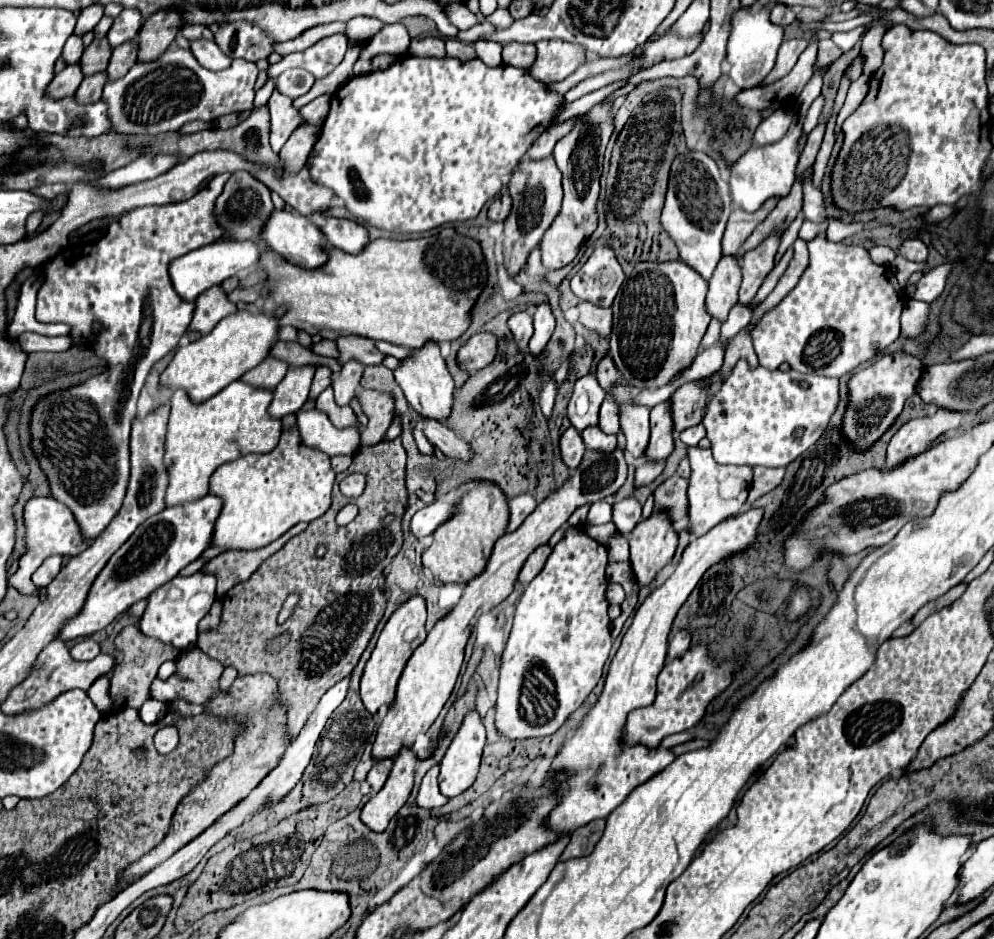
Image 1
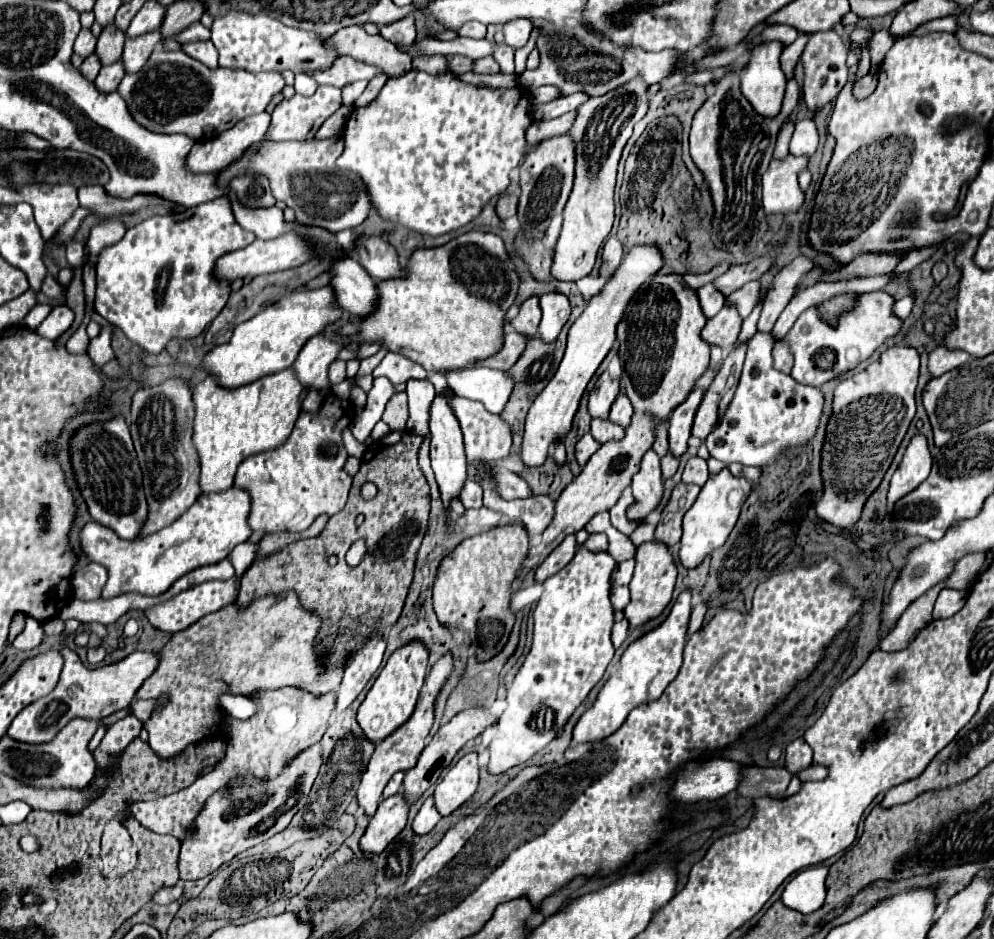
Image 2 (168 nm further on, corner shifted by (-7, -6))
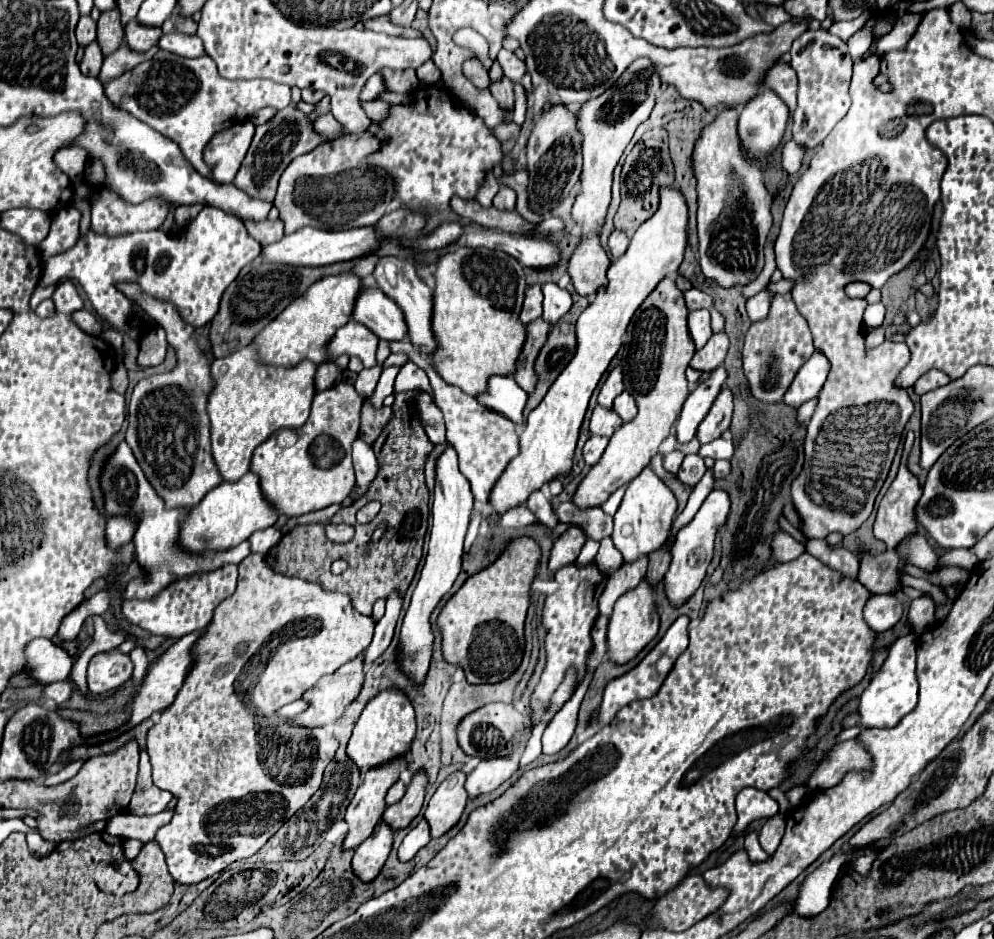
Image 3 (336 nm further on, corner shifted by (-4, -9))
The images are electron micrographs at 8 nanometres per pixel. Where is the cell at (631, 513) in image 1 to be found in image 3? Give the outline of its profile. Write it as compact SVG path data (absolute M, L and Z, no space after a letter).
M623 485L623 487L619 487L605 503L601 503L601 509L607 513L607 515L615 515L615 511L619 509L619 505L621 505L621 499L623 499L623 493L625 493L625 489L627 489L627 485Z

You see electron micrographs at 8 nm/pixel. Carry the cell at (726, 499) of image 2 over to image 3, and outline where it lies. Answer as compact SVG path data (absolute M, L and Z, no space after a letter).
M711 491L709 497L703 501L701 509L697 511L697 515L693 517L693 521L677 533L675 545L671 549L671 565L663 579L665 595L673 607L681 607L683 603L687 603L695 595L695 591L701 587L707 567L713 559L715 533L727 521L727 513L729 513L729 495L725 491Z

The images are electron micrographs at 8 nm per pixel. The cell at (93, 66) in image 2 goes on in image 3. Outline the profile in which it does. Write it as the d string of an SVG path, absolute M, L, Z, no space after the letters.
M93 41L89 47L85 47L85 55L81 59L81 71L85 75L91 75L91 77L97 77L99 71L101 71L101 65L103 65L103 53L101 53L101 47L97 45L97 41Z

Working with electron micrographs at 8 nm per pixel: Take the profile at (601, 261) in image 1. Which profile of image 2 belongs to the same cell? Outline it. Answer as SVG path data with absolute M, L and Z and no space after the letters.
M608 236L604 250L602 250L602 266L600 266L600 278L612 278L614 270L622 262L622 244L616 236Z

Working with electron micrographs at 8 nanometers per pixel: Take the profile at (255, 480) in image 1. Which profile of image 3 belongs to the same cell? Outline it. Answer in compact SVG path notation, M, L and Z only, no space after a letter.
M341 381L321 391L313 399L311 415L303 427L299 427L297 443L291 447L279 447L277 435L269 437L253 453L251 471L261 477L261 489L267 501L271 501L281 515L299 517L317 509L325 509L333 503L343 503L355 485L351 467L351 445L359 437L359 415L363 397L355 387Z

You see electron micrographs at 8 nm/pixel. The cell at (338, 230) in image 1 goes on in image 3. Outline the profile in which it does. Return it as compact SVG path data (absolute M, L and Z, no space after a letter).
M383 257L377 265L377 269L373 271L373 279L377 283L377 287L389 297L393 299L405 313L405 321L409 325L409 335L411 335L411 343L415 347L419 347L419 351L423 355L431 355L437 351L437 341L433 337L431 331L431 315L433 315L433 289L429 285L425 285L417 273L415 273L415 265L407 259L397 259L397 257Z

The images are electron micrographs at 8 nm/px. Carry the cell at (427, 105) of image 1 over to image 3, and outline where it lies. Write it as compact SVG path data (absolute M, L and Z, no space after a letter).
M437 85L419 89L411 105L393 105L387 121L381 123L381 133L389 137L389 143L381 143L381 151L369 157L369 163L393 175L397 197L407 209L425 215L449 205L453 195L475 199L485 173L499 165L503 157L501 143L491 135L483 119L459 107Z

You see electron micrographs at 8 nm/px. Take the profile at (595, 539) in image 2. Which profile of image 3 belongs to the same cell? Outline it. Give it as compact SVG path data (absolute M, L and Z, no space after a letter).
M603 539L601 541L601 547L599 547L599 553L597 553L597 559L595 559L597 561L597 567L605 575L613 575L623 565L621 553L611 543L613 543L611 539Z

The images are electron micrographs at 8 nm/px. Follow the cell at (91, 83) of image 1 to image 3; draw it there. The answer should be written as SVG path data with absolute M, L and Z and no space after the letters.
M125 43L111 55L105 57L103 61L103 67L101 67L101 73L99 73L99 81L109 81L109 79L115 79L123 73L127 73L129 69L133 69L135 65L143 63L143 61L149 61L153 55L159 51L159 47L153 46L147 53L133 53L133 49L129 49Z

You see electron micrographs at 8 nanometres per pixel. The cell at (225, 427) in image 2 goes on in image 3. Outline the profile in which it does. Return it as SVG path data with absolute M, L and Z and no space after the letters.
M255 345L213 361L211 373L217 385L209 395L207 413L211 419L213 457L223 481L241 479L249 471L255 447L267 441L269 435L287 427L297 429L307 421L315 397L315 371L317 365L309 359L295 367L273 367L261 361Z

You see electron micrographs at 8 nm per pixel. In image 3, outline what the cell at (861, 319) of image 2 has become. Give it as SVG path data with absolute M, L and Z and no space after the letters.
M813 353L813 357L799 369L791 387L785 393L785 405L799 409L805 401L817 397L821 391L825 377L829 373L829 361L821 353Z

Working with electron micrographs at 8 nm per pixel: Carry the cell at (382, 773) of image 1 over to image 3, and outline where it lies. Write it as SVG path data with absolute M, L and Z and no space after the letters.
M403 781L393 783L393 787L391 787L391 789L389 789L389 793L387 793L387 805L397 803L397 801L405 795L405 791L407 791L407 787L405 787L405 783L403 783Z

